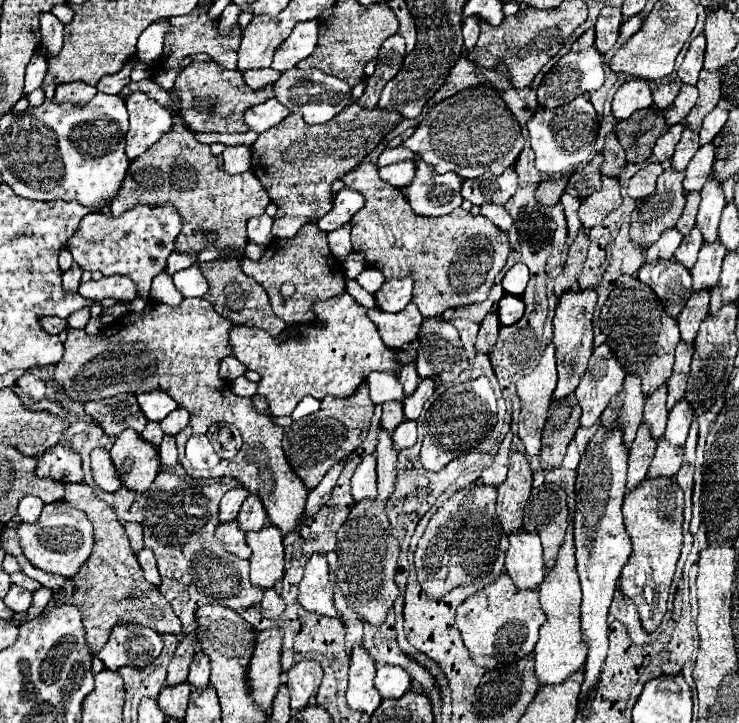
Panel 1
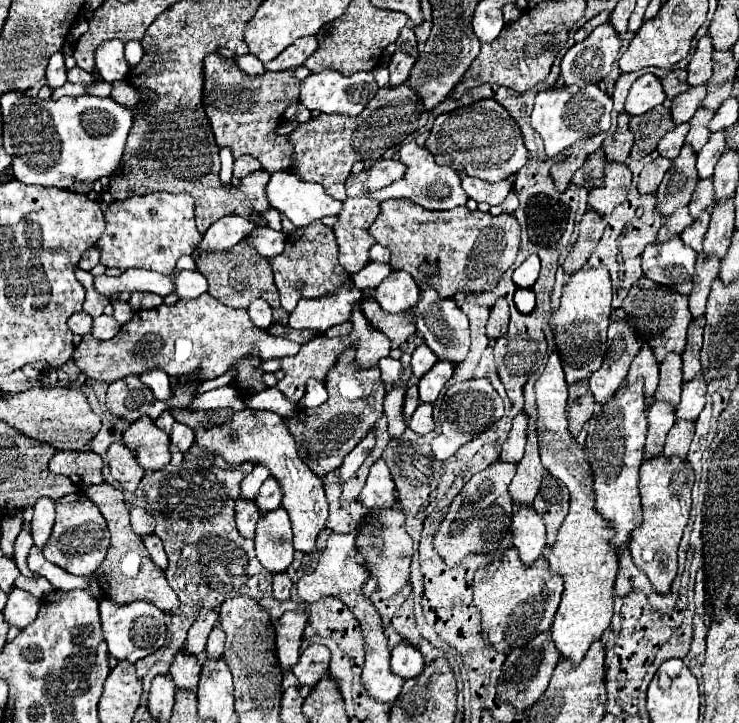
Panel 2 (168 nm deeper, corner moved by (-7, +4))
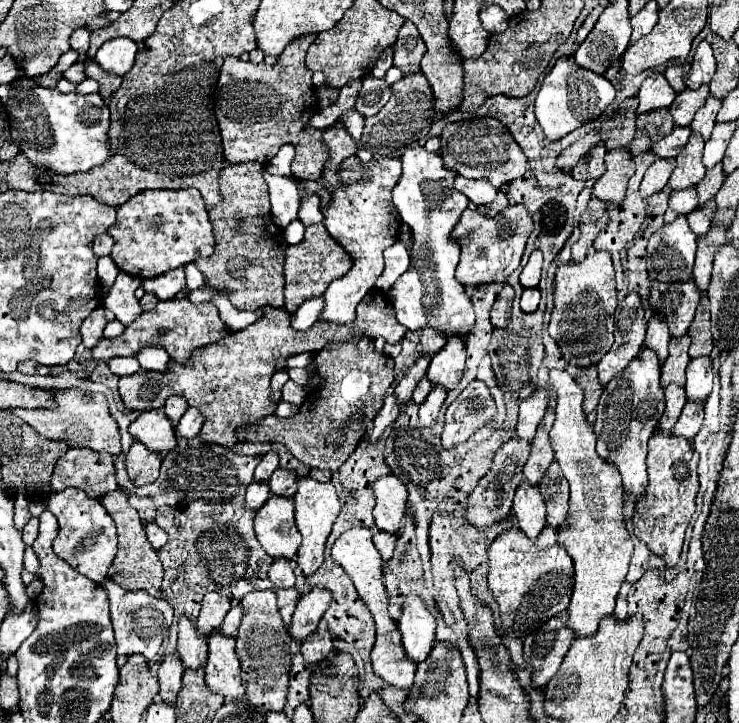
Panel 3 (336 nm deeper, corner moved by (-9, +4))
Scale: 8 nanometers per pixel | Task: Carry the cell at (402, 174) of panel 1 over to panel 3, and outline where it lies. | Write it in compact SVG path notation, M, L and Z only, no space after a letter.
M350 156L338 166L338 174L338 188L330 186L324 178L318 180L330 192L330 204L322 208L324 226L330 236L352 256L354 264L346 276L334 280L324 292L326 304L320 320L350 324L356 316L358 302L376 284L378 276L384 270L382 252L398 240L398 228L402 220L392 204L392 188L402 176L402 164L398 158L378 158L362 164L358 156Z

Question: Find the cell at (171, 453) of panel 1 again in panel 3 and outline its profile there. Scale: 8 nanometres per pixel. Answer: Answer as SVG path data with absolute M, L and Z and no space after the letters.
M188 408L178 422L178 432L180 432L180 436L194 438L194 436L198 436L202 424L204 424L204 416L200 414L200 410L198 408Z

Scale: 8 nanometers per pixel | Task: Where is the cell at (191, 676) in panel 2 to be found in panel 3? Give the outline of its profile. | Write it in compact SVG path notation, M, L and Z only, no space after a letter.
M182 616L178 622L178 654L182 658L184 668L198 668L206 662L208 648L206 648L208 636L202 636L196 628L196 624Z

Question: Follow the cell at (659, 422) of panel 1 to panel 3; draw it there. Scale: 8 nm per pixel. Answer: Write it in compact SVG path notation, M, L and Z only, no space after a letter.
M690 336L670 340L670 356L666 358L666 362L662 366L662 386L664 388L668 384L684 384L684 380L686 380L684 372L690 362L688 348L690 348Z

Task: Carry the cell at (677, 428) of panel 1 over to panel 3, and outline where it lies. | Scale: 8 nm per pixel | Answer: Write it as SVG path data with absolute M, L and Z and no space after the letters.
M700 356L690 360L686 370L686 396L688 400L706 400L712 392L712 360Z

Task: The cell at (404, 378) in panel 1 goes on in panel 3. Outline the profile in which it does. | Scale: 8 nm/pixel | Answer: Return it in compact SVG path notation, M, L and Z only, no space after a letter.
M422 328L418 334L420 334L420 344L422 344L424 354L432 356L446 344L446 334L438 332L436 328Z

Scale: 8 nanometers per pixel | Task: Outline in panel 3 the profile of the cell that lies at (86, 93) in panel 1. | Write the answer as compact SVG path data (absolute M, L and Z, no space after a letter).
M82 62L72 64L72 66L70 66L70 68L64 72L64 78L66 78L68 82L80 84L80 82L86 78L86 74L84 74L84 64L82 64Z

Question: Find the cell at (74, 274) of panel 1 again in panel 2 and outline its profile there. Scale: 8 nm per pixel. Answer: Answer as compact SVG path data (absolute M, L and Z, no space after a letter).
M90 248L90 250L80 258L78 266L80 266L82 270L92 270L92 268L98 264L98 260L100 260L100 252L98 252L96 248Z

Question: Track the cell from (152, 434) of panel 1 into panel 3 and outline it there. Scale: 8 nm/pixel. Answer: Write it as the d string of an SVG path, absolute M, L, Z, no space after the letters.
M170 396L170 398L166 400L166 404L164 404L164 412L166 412L166 416L172 420L174 426L178 424L178 420L180 420L182 414L186 412L186 408L188 408L188 402L186 402L182 396Z

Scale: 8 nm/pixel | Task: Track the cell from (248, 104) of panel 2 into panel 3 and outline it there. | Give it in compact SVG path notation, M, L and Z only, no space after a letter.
M316 34L298 36L286 46L274 66L266 62L244 62L232 56L224 60L218 78L216 120L222 134L224 158L230 164L256 160L266 166L278 154L280 146L292 144L296 148L292 176L298 180L318 180L322 176L328 148L322 142L324 130L312 128L310 124L310 118L316 114L318 106L314 106L312 98L312 70L308 70L304 64L306 50L314 40Z

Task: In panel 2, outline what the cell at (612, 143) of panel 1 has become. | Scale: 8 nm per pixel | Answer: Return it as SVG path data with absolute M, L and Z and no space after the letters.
M622 112L618 116L618 128L612 138L606 138L602 144L602 150L606 152L608 162L626 162L630 156L630 148L634 144L634 134L628 128L628 114Z

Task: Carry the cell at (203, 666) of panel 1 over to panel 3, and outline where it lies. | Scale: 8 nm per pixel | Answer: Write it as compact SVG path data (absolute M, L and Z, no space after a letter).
M232 602L232 608L226 614L224 624L222 624L222 632L226 632L226 636L236 636L236 630L242 622L242 614L244 614L244 608L238 602Z

